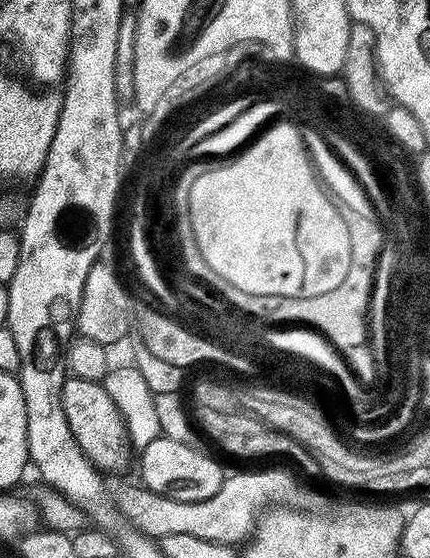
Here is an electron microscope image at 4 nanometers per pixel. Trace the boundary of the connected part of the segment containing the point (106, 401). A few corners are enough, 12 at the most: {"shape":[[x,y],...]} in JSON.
{"shape":[[68,376],[63,406],[77,447],[100,471],[133,452],[99,381]]}

